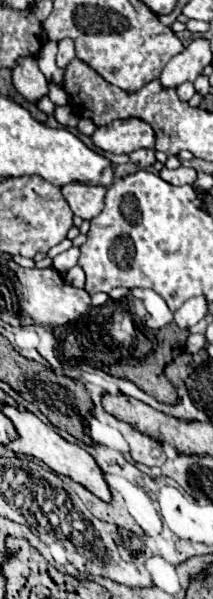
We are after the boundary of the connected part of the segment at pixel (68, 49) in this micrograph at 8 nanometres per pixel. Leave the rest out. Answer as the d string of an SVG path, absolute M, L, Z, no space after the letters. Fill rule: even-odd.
M62 39L58 43L58 67L66 67L74 59L74 41L72 39Z

